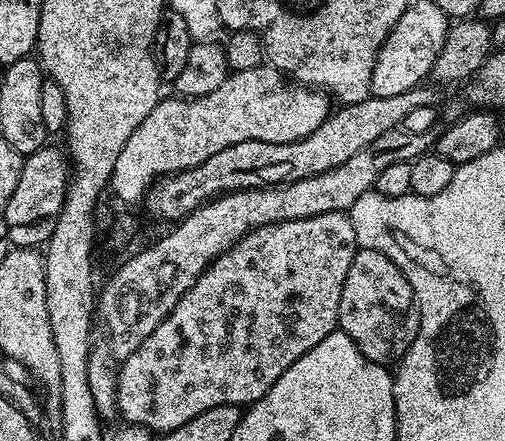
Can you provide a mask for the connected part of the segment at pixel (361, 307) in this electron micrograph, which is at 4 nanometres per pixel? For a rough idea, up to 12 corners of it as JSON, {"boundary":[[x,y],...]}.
{"boundary":[[359,249],[338,329],[397,363],[418,334],[414,292],[380,251]]}

